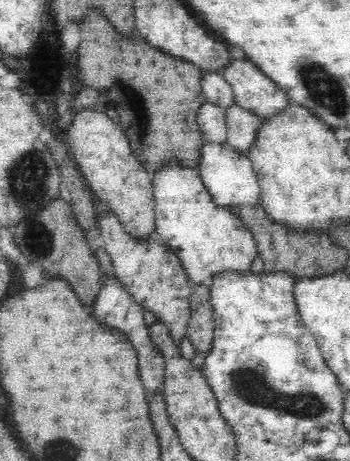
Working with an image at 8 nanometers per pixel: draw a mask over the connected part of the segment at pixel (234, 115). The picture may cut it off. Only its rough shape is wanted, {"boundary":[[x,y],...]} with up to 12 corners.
{"boundary":[[235,101],[226,106],[228,144],[246,154],[261,120]]}

